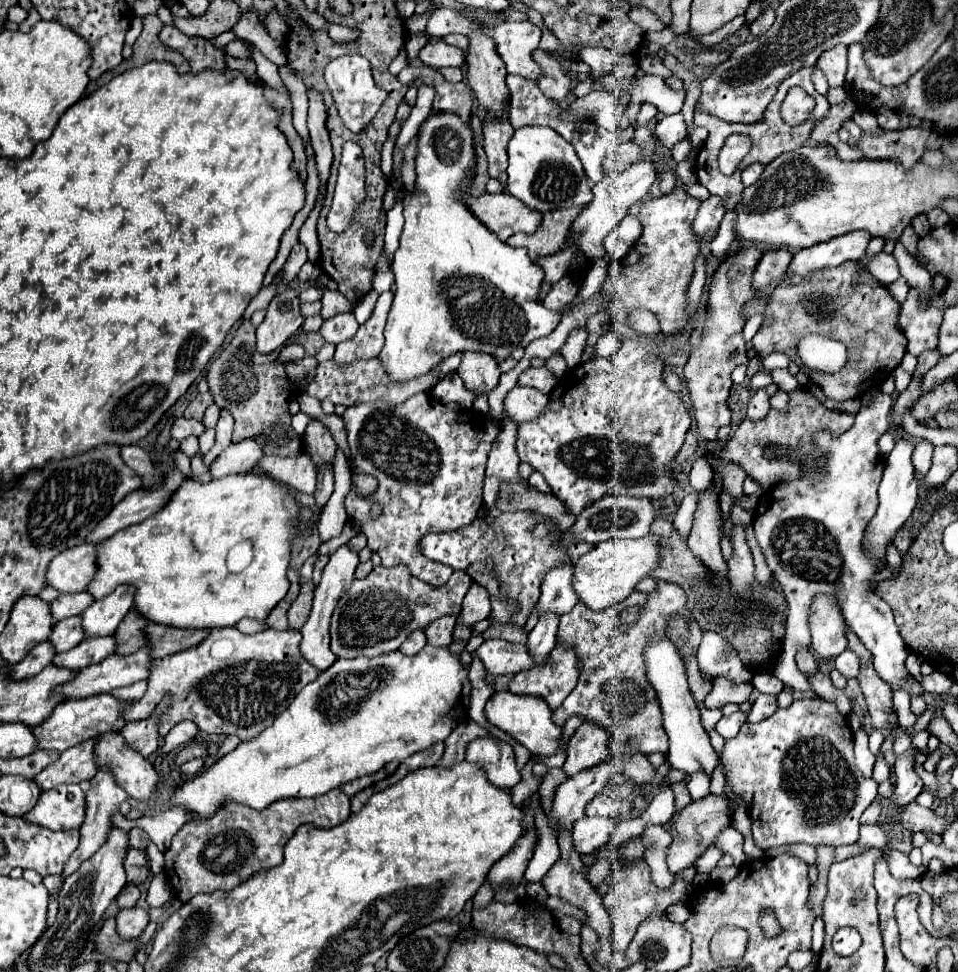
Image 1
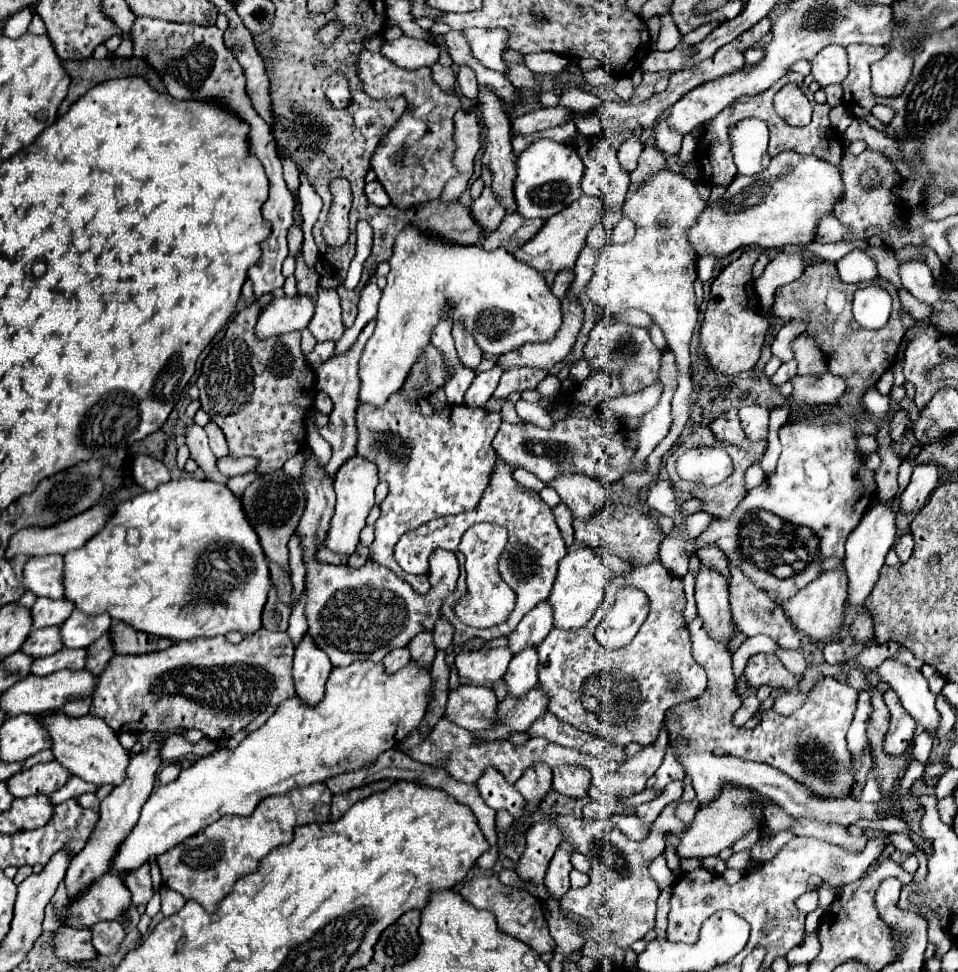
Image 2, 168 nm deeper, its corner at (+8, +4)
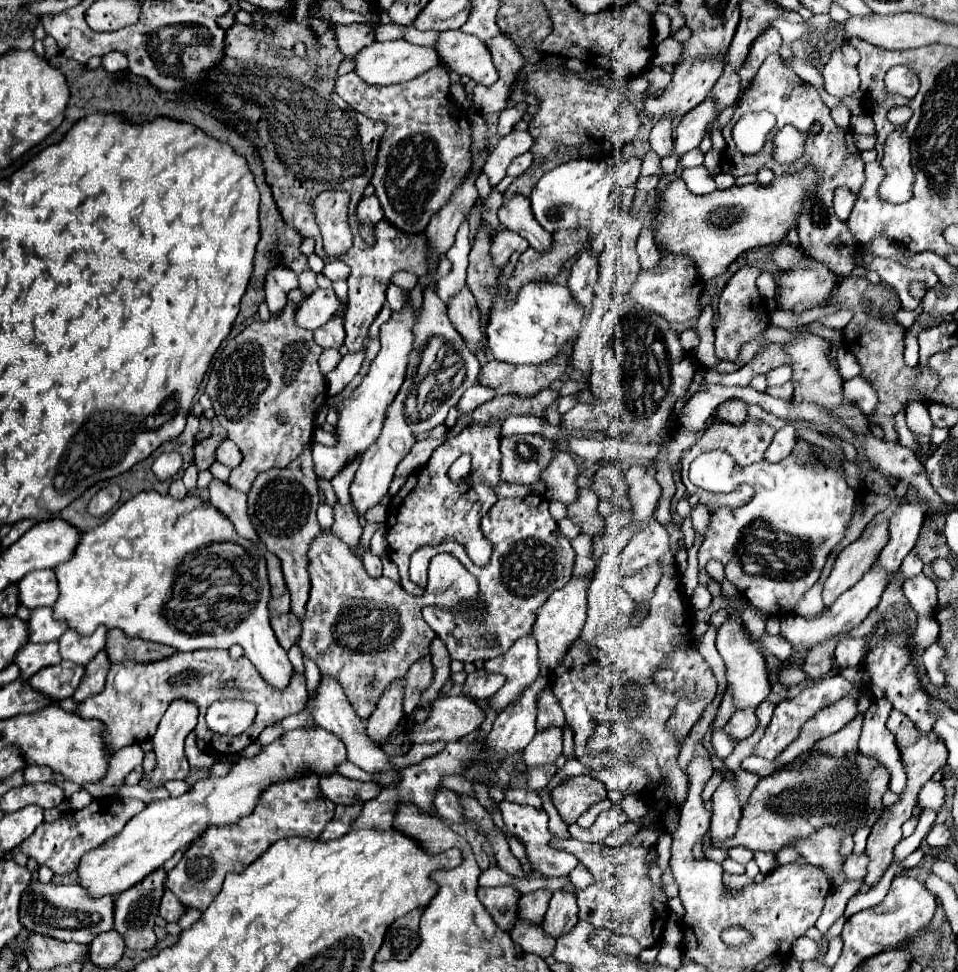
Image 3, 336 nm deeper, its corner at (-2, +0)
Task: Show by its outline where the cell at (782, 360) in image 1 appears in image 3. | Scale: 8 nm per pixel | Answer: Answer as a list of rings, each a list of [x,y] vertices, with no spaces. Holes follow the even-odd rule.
[[[789,365],[775,367],[775,369],[767,371],[765,377],[767,377],[767,383],[769,385],[783,385],[783,383],[787,383],[791,379],[791,367]]]

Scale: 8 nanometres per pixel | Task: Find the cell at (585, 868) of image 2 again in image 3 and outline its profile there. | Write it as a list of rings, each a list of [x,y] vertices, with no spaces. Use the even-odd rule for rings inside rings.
[[[501,801],[499,811],[503,815],[507,831],[523,841],[525,855],[527,855],[527,861],[531,865],[531,871],[539,871],[545,877],[563,877],[563,875],[569,875],[569,871],[573,871],[577,867],[579,861],[575,859],[575,855],[571,855],[567,851],[559,851],[557,847],[553,847],[553,843],[551,843],[553,835],[547,829],[549,817],[547,817],[545,811],[535,811],[533,807],[515,805],[515,803],[509,803],[509,801]]]

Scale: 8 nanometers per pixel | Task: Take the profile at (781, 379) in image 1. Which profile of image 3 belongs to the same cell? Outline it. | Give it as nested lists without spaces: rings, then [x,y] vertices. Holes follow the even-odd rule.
[[[857,375],[849,381],[845,381],[843,385],[843,395],[847,395],[849,399],[853,399],[853,403],[865,413],[865,415],[871,415],[875,409],[877,409],[877,403],[879,403],[879,397],[877,397],[877,391],[871,383],[867,383],[865,377]]]

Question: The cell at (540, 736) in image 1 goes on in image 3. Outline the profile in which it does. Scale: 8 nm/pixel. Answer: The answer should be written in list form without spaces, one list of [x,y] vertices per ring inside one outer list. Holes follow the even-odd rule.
[[[465,695],[441,697],[433,701],[431,713],[425,723],[415,725],[409,731],[411,743],[435,743],[435,741],[459,741],[475,731],[483,721],[479,705]]]

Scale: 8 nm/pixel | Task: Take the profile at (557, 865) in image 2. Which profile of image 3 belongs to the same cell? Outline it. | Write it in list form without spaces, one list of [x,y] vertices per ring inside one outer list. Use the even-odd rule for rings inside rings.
[[[557,891],[549,901],[549,909],[543,919],[543,931],[551,935],[553,939],[559,939],[567,935],[575,927],[577,921],[579,917],[577,917],[575,897],[571,893]]]

